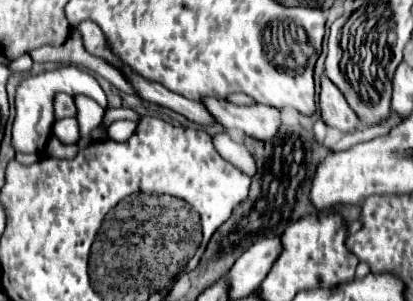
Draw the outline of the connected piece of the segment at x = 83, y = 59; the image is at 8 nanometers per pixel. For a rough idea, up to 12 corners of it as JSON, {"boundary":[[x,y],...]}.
{"boundary":[[77,27],[63,45],[29,51],[33,61],[85,67],[119,91],[135,95],[129,77],[91,55]]}

